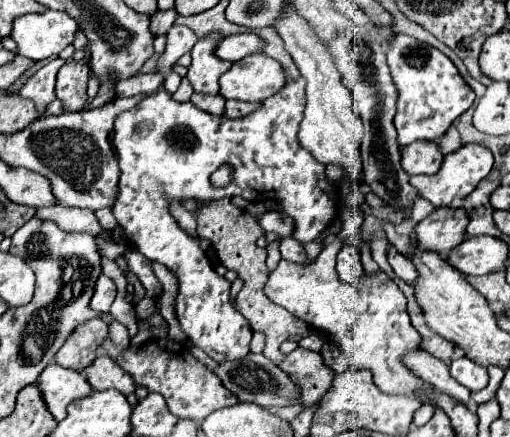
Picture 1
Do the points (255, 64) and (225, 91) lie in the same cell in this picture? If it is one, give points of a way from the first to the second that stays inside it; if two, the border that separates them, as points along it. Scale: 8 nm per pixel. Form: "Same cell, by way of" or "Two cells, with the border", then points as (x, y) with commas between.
Same cell, by way of (226, 82)

